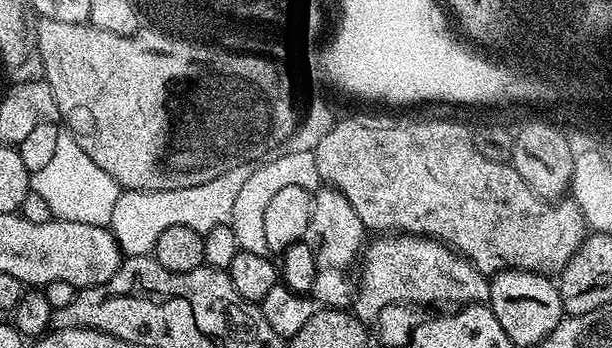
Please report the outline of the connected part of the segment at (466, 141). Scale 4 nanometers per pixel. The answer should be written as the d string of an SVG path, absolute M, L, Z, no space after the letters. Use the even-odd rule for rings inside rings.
M347 117L344 121L336 120L327 134L323 136L319 142L315 144L314 155L317 159L317 171L319 172L320 182L326 183L330 188L341 191L341 195L345 195L345 199L349 199L349 203L353 203L353 211L357 211L357 215L361 219L364 230L374 232L379 235L414 235L416 237L430 237L434 240L443 242L444 245L450 245L456 253L467 258L468 261L472 261L482 273L488 275L494 275L500 273L502 269L524 269L530 273L542 273L544 275L559 275L571 259L573 259L575 252L583 245L584 241L589 236L589 226L587 220L583 217L583 212L579 209L579 204L574 199L544 199L537 196L537 194L527 186L525 179L521 179L521 175L515 170L514 165L505 161L494 161L493 159L485 159L485 155L481 155L481 151L477 147L475 142L474 132L469 128L466 129L463 125L458 125L455 121L398 121L395 117Z

